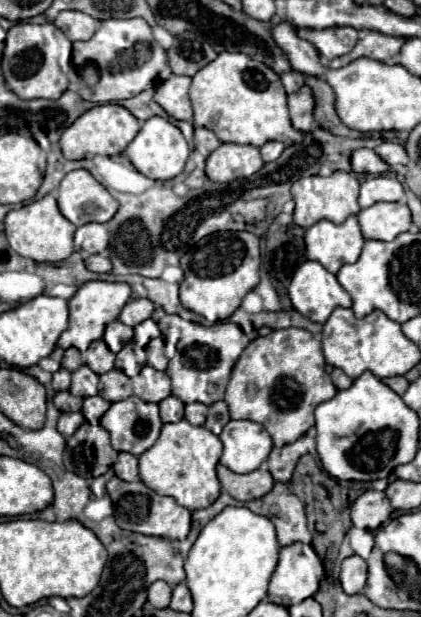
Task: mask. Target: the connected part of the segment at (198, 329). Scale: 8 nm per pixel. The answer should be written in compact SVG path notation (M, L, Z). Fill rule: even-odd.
M183 320L181 324L183 326L181 326L181 338L177 342L177 354L171 358L165 370L167 376L171 378L173 396L183 400L185 404L201 402L211 406L225 398L225 388L231 370L239 360L241 352L247 348L249 338L233 322L217 322L213 326L203 326Z

